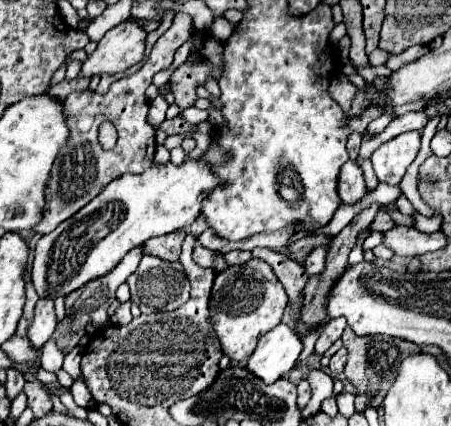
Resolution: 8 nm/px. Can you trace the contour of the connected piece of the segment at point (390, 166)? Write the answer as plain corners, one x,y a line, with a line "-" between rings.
404,132
384,142
370,158
376,178
386,184
398,184
420,150
420,132

